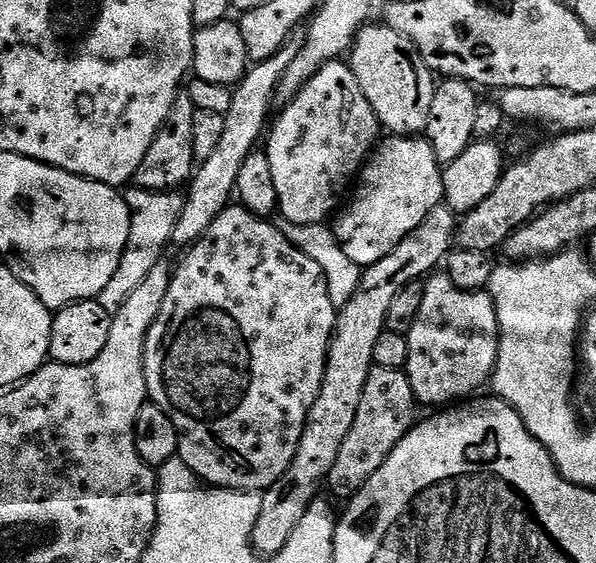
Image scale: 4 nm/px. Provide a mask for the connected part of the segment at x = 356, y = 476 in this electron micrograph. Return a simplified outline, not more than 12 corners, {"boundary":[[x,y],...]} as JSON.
{"boundary":[[374,366],[327,488],[344,498],[413,427],[408,374]]}

